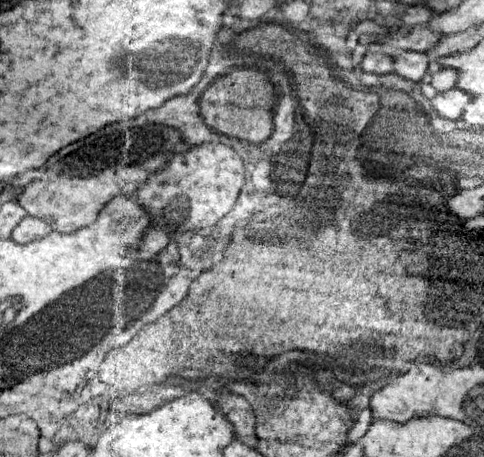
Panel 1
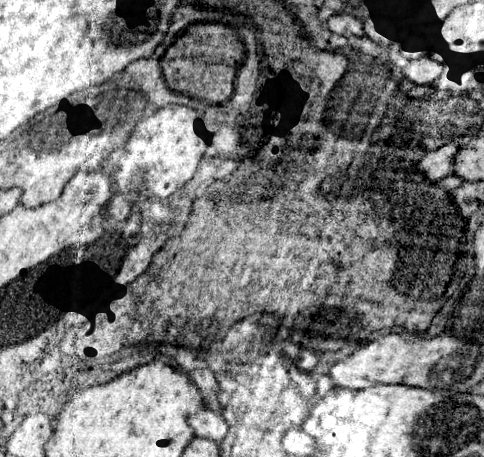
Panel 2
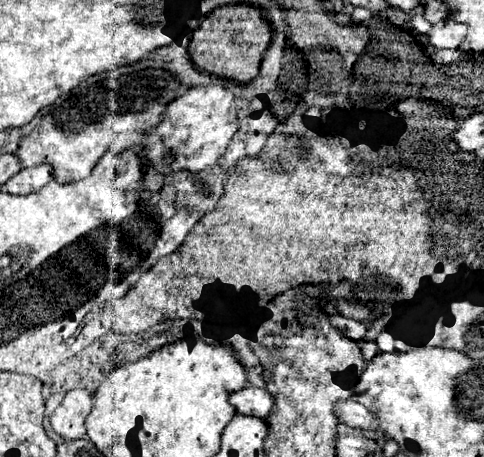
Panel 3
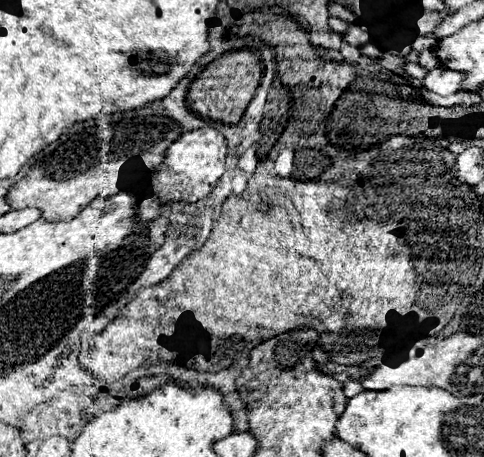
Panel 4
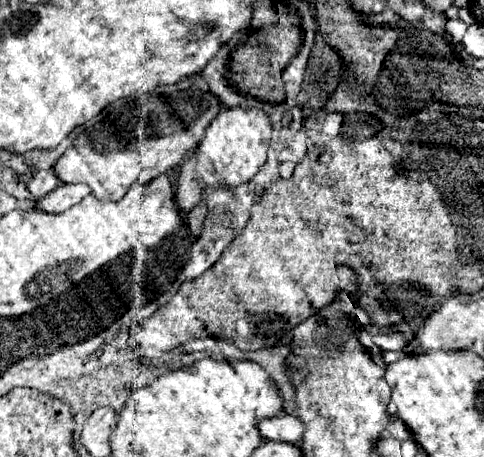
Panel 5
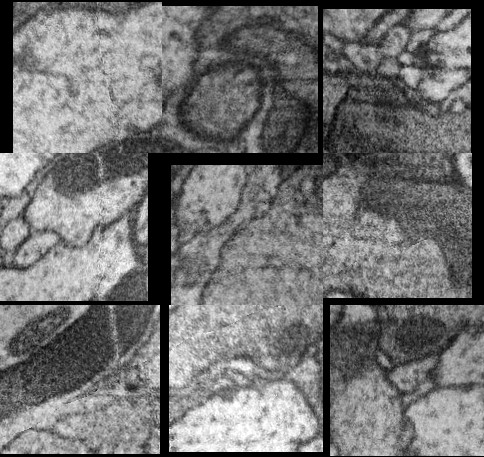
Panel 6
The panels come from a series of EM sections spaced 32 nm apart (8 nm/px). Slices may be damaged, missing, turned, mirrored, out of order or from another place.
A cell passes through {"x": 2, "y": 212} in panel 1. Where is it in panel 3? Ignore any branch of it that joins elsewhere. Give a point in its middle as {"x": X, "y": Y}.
{"x": 7, "y": 166}

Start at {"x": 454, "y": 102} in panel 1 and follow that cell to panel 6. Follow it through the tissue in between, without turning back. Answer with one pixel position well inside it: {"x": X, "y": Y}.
{"x": 435, "y": 87}

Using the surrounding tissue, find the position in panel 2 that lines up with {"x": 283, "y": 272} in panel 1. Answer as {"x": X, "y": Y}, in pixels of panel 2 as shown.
{"x": 243, "y": 239}

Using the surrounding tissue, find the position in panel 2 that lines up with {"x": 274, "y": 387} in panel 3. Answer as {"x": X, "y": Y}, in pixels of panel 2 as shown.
{"x": 233, "y": 412}

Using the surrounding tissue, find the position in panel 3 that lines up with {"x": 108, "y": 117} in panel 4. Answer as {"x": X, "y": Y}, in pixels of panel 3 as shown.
{"x": 118, "y": 70}

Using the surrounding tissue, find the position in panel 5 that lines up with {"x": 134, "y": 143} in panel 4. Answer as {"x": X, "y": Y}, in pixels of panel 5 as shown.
{"x": 169, "y": 121}

